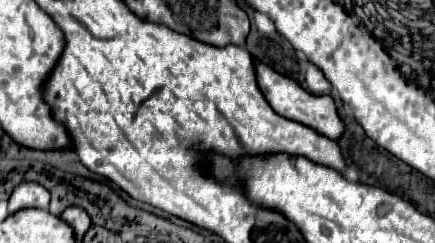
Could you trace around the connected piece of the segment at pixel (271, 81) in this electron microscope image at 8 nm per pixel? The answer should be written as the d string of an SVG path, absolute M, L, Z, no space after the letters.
M256 63L256 73L258 73L258 85L264 93L264 97L268 99L268 103L272 105L272 109L286 117L286 119L292 119L292 121L298 121L314 131L318 131L320 135L332 139L332 141L338 141L344 133L344 121L340 119L338 111L336 111L336 105L332 101L330 95L312 95L308 91L304 91L296 81L292 81L290 77L282 77L280 73L272 71L270 67L262 65L262 63Z

